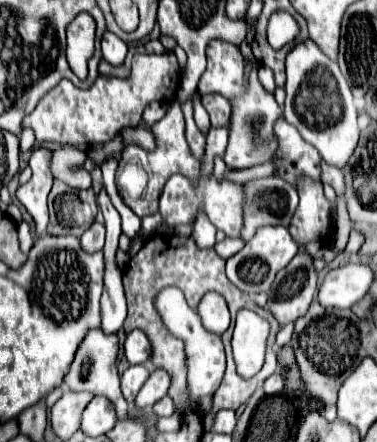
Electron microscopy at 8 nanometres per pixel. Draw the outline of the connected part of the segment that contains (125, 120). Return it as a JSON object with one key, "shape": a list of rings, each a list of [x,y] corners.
{"shape":[[[172,52],[164,56],[136,54],[132,60],[132,74],[126,80],[102,74],[88,90],[80,90],[70,80],[62,80],[38,102],[36,110],[24,118],[22,128],[32,128],[36,142],[57,142],[72,146],[104,144],[120,130],[138,126],[142,112],[150,102],[172,100],[172,94],[178,86],[178,76],[180,68]]]}

